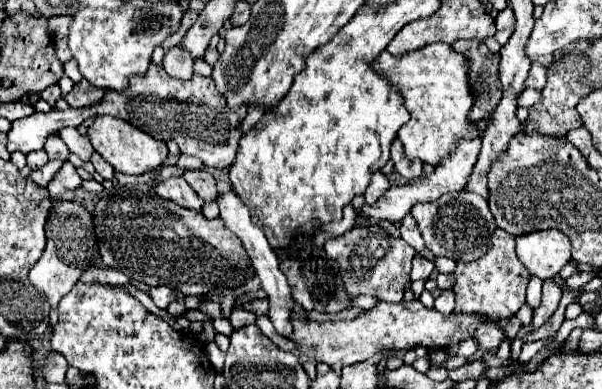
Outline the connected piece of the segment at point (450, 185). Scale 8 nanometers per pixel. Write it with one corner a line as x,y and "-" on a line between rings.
481,137
471,139
471,141
459,141
457,149
453,155
447,157
447,161
443,161
441,165
435,167
435,171
427,177
417,179
415,183
407,183
407,185
393,185
389,187
389,191
379,197
379,201
375,205
363,205
361,211
357,211
357,219
353,223
353,227
373,227
379,225
381,221
389,221
389,223
401,223
401,219
411,211
411,207
415,203
429,203
429,201
437,201
441,195
445,193
453,193
453,191
461,191
467,185
467,177
471,175
477,155
481,151

